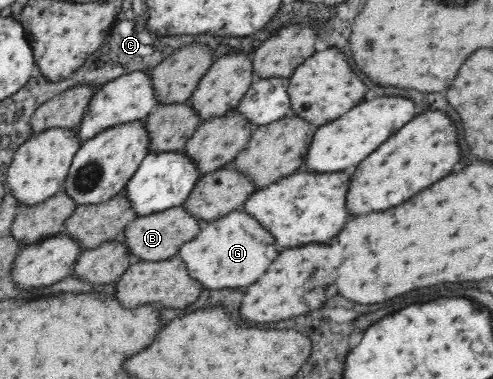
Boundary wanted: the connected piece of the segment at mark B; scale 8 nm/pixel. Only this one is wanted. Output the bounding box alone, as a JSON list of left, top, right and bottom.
[121,207,200,261]

